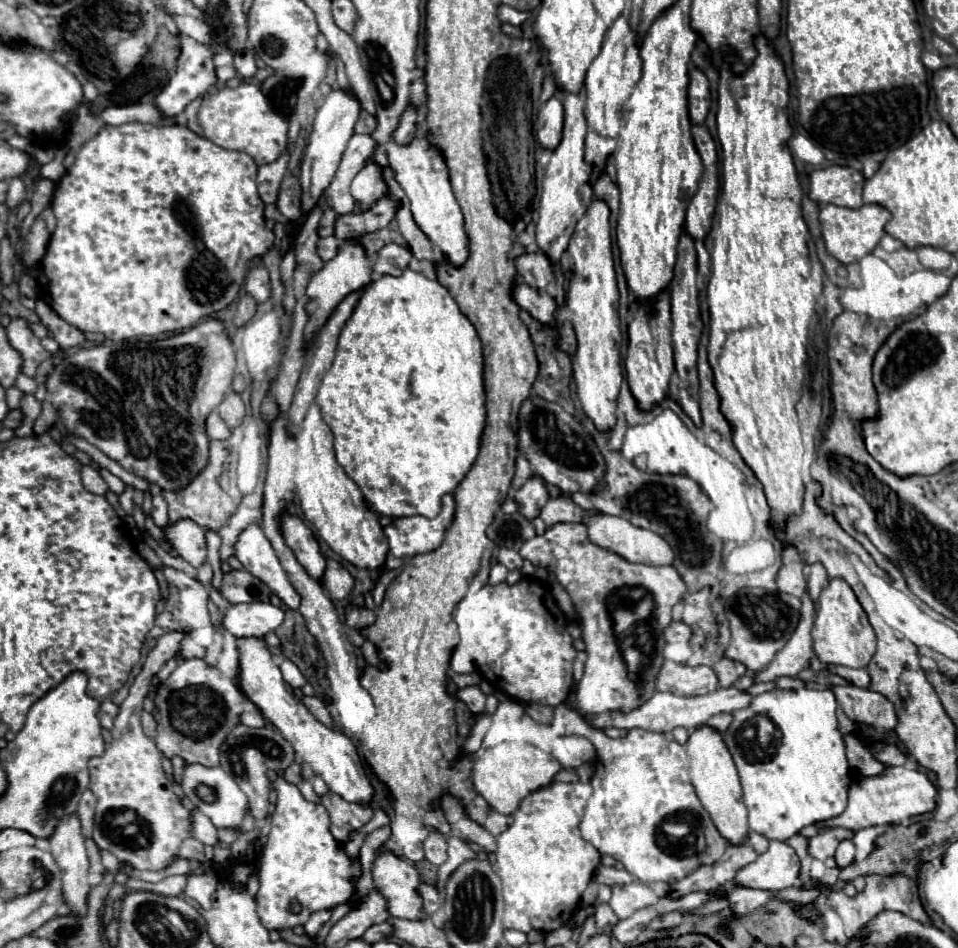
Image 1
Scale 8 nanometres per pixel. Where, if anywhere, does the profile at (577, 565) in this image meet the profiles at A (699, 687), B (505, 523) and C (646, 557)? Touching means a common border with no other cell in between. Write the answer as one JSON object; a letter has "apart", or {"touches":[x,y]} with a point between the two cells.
{"A":{"touches":[655,675]},"B":{"touches":[525,541]},"C":{"touches":[593,543]}}

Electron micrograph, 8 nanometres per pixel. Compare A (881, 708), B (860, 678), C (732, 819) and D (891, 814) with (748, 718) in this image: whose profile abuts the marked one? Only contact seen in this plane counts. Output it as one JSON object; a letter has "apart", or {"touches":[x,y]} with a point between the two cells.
{"A":{"touches":[834,696]},"B":"apart","C":{"touches":[739,779]},"D":{"touches":[846,802]}}

